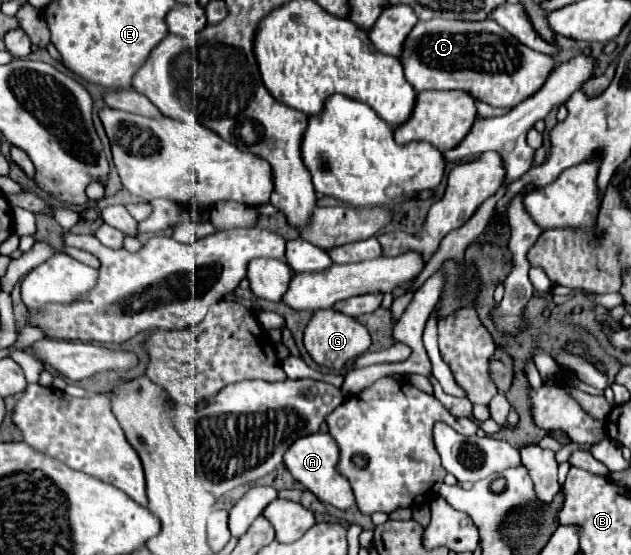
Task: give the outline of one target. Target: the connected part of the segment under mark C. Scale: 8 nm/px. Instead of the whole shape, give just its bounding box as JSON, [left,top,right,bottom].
[402,18,554,108]

